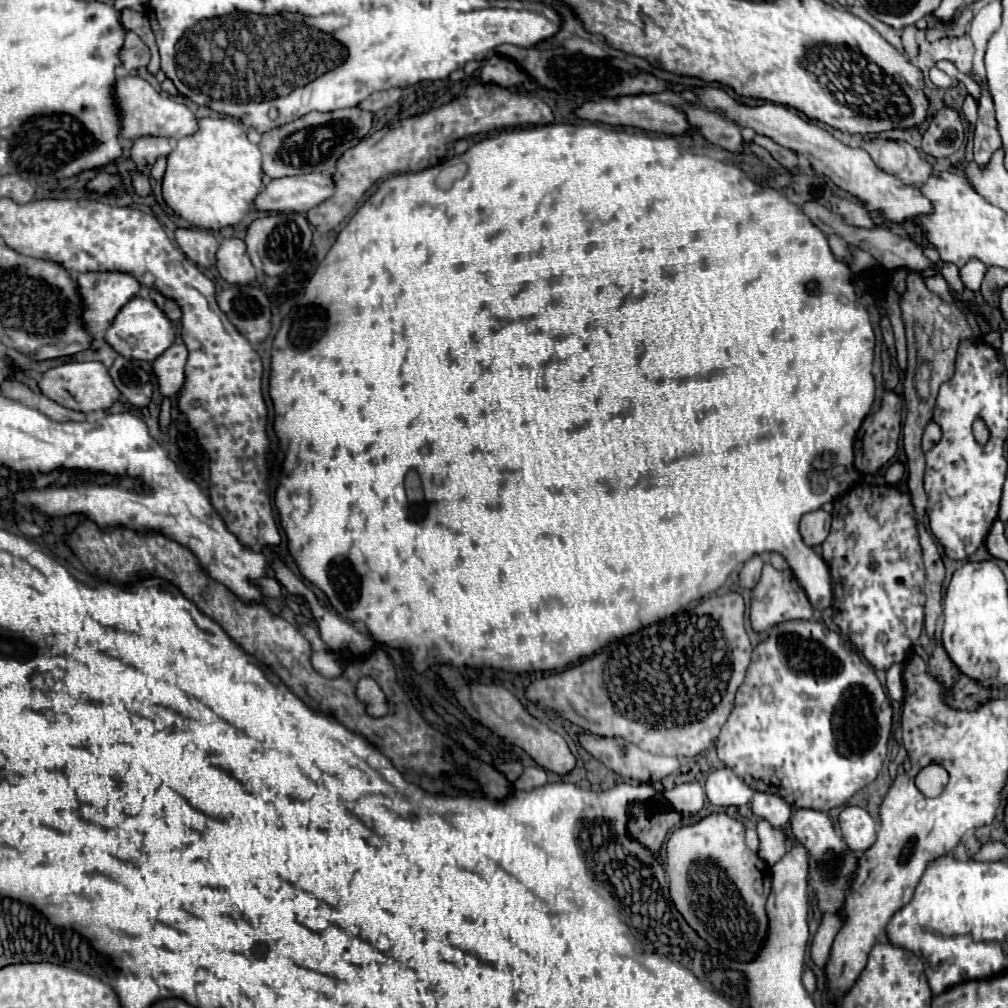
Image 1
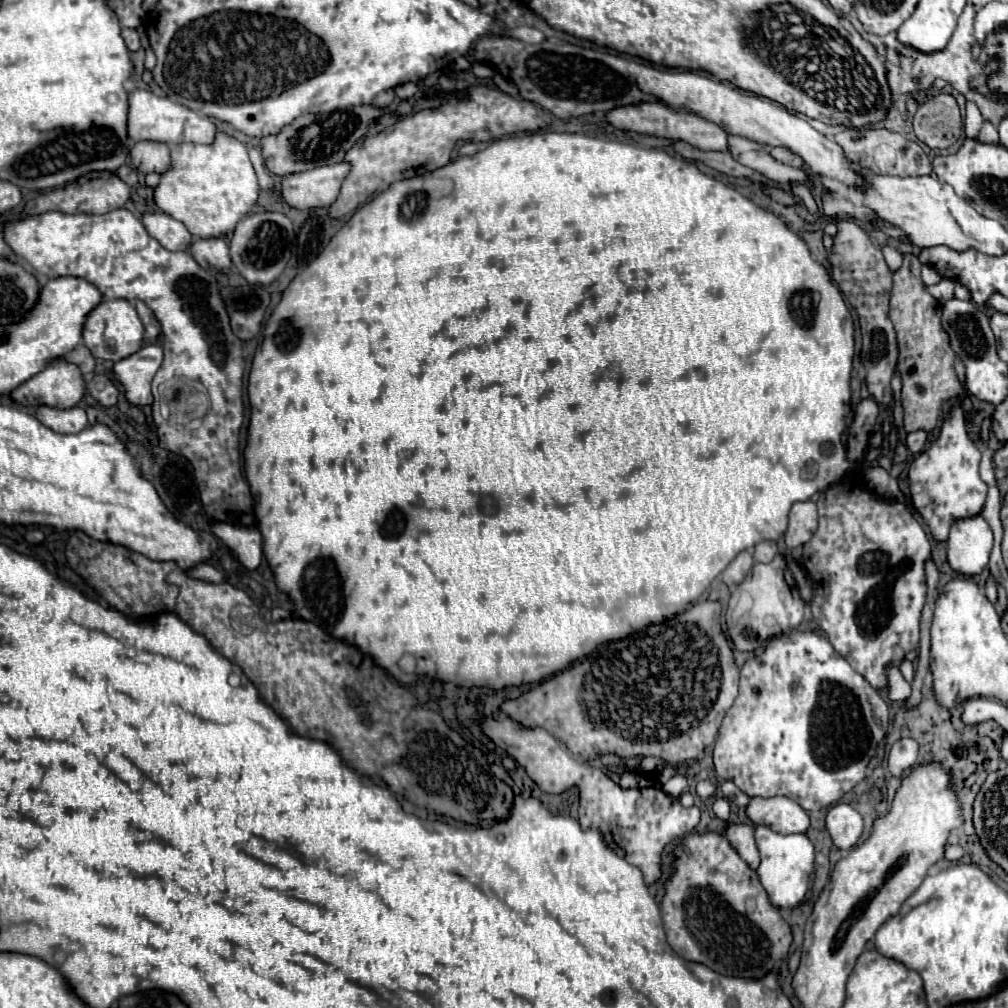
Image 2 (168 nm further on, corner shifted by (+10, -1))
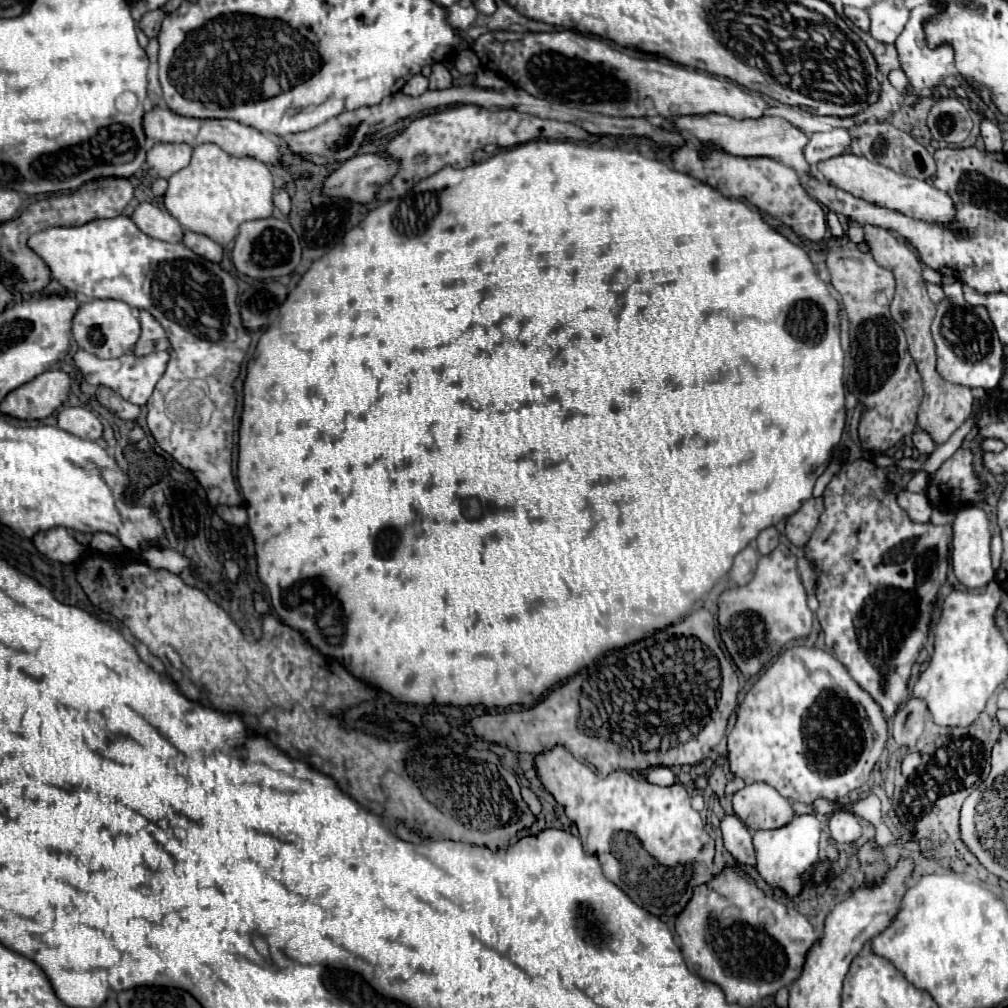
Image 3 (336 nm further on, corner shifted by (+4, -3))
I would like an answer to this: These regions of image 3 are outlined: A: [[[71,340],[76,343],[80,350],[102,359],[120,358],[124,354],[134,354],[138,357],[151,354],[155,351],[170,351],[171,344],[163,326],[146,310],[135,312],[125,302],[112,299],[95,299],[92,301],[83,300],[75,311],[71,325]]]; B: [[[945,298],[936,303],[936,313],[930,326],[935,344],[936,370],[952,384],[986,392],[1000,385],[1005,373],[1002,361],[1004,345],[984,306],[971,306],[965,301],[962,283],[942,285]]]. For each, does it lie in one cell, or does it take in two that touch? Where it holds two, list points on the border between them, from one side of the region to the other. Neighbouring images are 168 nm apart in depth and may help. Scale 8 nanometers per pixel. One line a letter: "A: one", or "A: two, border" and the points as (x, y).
A: two, border (137, 312), (140, 333), (132, 347), (132, 352)
B: one

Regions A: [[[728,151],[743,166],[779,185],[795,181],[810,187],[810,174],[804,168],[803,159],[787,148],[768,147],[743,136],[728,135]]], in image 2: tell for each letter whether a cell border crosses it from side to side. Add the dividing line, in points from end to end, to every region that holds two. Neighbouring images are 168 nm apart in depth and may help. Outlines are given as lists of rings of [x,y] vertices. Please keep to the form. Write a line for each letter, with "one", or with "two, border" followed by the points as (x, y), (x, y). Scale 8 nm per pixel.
A: two, border (768, 147), (767, 151), (775, 159), (803, 168)

